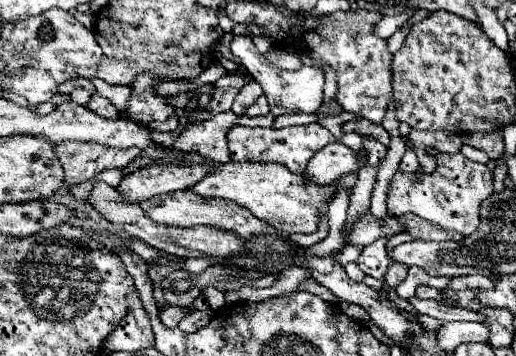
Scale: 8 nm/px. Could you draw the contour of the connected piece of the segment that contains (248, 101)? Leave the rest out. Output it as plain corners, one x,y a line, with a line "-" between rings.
252,81
250,85
246,83
246,85
240,89
240,93
236,95
234,105
232,105
232,111
238,113
238,115
242,115
260,95
262,95
262,85
258,85
256,81

